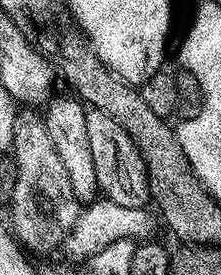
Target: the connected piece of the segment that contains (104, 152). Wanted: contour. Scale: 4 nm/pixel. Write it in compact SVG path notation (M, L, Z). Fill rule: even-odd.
M87 111L89 149L93 153L93 167L97 169L99 190L117 205L147 207L152 193L148 187L147 164L135 147L135 140L112 119L109 113ZM148 199L148 201L147 201Z

